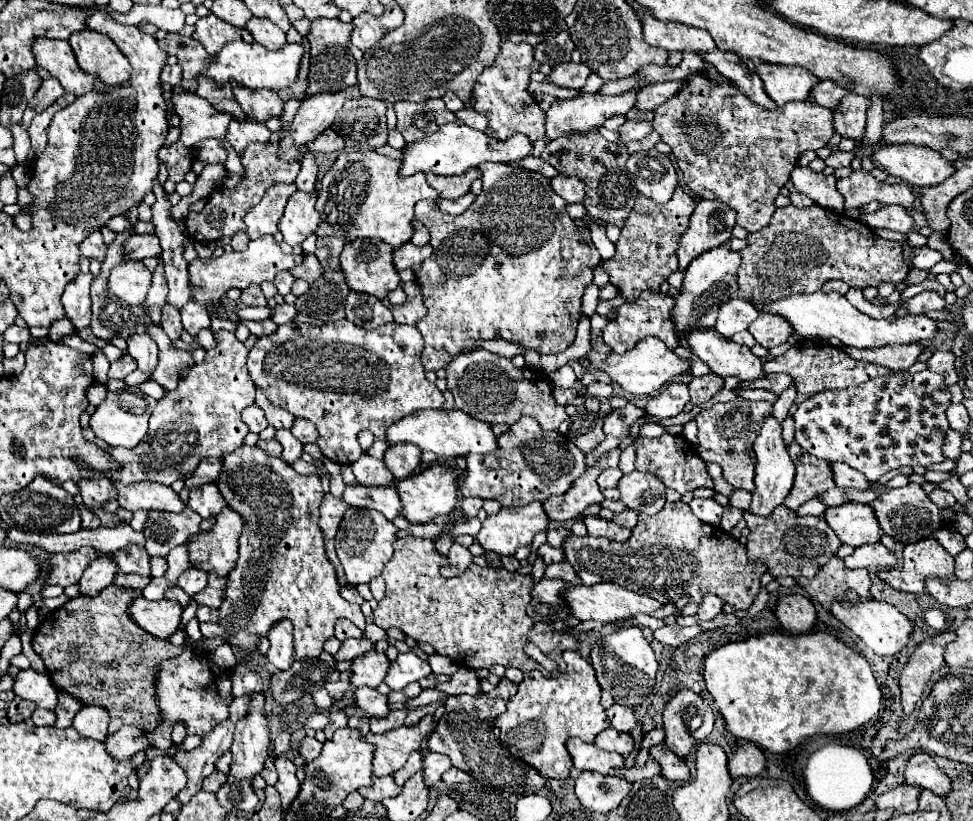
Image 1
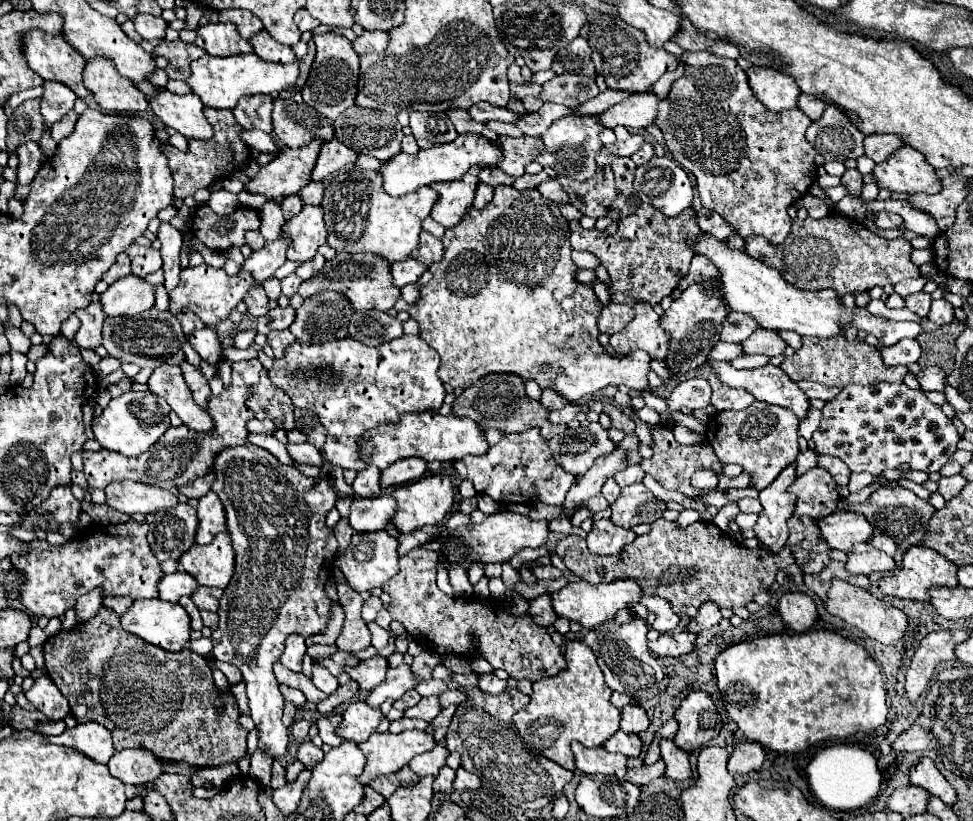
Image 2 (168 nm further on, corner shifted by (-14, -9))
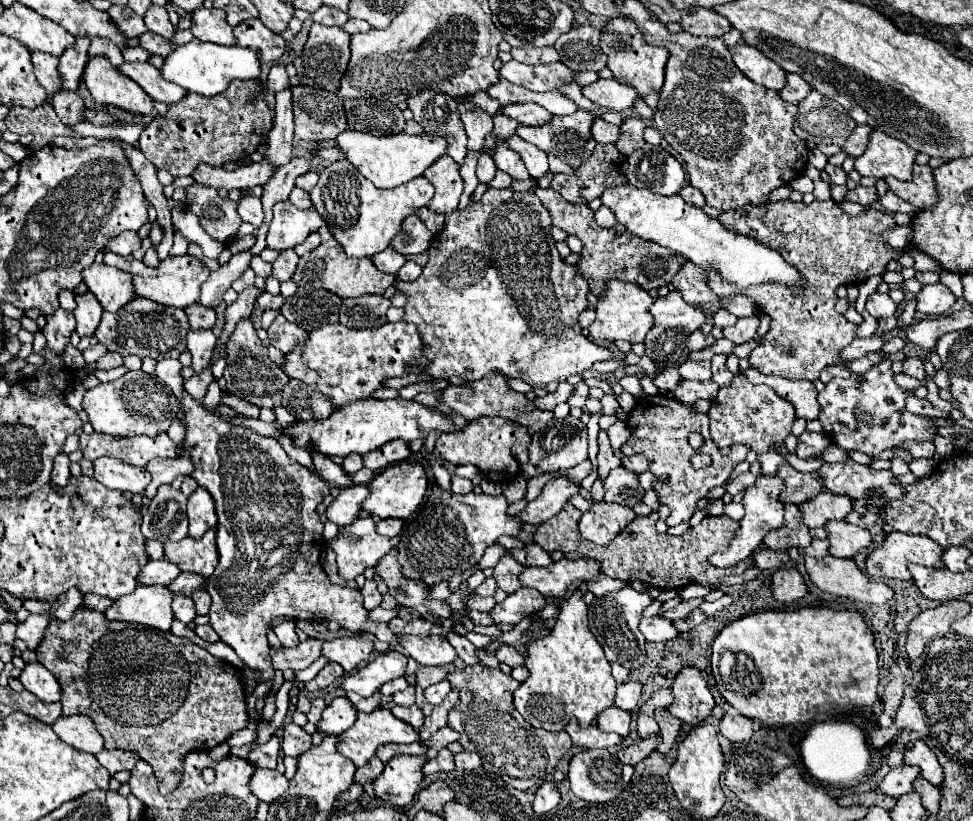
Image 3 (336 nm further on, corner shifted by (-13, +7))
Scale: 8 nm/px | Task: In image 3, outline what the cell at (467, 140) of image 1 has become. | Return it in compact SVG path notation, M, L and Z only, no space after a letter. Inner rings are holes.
M345 130L341 132L341 136L337 136L337 144L347 154L347 160L353 162L365 178L373 180L377 188L401 186L421 176L437 158L447 154L447 140L443 136L435 136L427 132L417 136L409 136L405 132L393 136L373 136L365 132Z

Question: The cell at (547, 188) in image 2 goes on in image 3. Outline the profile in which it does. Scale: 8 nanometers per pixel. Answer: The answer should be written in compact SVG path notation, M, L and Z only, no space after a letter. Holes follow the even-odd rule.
M517 134L511 136L511 138L507 138L507 144L523 156L523 162L527 166L527 172L533 178L541 178L547 172L549 164L547 164L547 154L543 150L537 150L537 146L533 146L533 144L531 146L525 144Z

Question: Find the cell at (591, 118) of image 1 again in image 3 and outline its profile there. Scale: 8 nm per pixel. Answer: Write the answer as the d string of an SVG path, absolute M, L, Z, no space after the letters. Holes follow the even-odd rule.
M577 110L575 114L569 114L569 116L553 116L547 124L541 124L541 126L519 126L517 136L529 144L535 144L537 148L541 148L547 154L561 158L571 168L579 168L585 160L589 160L589 156L593 154L593 148L597 144L591 138L591 124L593 124L591 114L585 110Z

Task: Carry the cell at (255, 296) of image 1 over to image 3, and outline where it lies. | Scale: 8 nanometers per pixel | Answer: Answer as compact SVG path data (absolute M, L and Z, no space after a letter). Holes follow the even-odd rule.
M249 268L249 270L245 270L245 272L243 272L243 276L239 276L239 278L233 282L233 290L243 292L245 288L253 286L253 282L255 282L255 272Z

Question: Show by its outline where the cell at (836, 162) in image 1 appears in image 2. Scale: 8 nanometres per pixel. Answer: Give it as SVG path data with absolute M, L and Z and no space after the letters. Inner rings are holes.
M846 170L840 178L842 186L846 186L850 196L858 196L862 190L862 174L858 170Z

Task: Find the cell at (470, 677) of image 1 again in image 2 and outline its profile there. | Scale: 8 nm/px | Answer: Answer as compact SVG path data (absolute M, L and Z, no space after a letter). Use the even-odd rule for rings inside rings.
M448 690L448 692L440 694L438 700L440 700L440 706L446 708L446 706L450 706L450 704L462 704L462 702L466 700L466 694L460 692L460 690Z

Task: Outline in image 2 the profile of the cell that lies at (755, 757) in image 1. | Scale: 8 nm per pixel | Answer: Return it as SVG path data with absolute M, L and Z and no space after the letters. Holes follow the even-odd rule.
M740 742L734 746L730 760L728 760L728 772L732 776L736 774L748 774L752 770L760 770L766 754L760 744L756 742Z

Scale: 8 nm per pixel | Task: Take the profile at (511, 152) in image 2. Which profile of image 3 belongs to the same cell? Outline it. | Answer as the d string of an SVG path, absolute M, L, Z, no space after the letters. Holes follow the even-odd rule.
M505 140L497 142L497 148L495 148L495 154L493 154L493 160L495 160L497 168L509 172L509 174L511 174L513 178L517 178L517 180L527 180L527 178L531 178L531 176L527 174L527 168L525 168L525 164L523 164L519 152L511 150L511 148L507 146Z

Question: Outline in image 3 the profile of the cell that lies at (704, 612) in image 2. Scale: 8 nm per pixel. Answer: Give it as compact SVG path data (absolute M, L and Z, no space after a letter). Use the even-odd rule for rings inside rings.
M693 598L693 600L683 600L679 606L675 606L673 610L667 610L663 612L661 616L663 618L669 618L669 620L677 620L677 618L685 618L687 614L691 614L691 610L699 608L699 604L703 604L705 600L703 598Z

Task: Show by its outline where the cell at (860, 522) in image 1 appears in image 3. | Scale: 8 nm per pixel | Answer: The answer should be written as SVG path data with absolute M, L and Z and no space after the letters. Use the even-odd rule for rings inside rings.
M821 492L821 496L801 504L801 512L809 528L819 528L831 520L845 520L853 512L853 502L847 496Z

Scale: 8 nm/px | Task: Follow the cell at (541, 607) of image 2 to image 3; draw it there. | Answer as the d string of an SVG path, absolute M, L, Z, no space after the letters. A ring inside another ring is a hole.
M521 588L509 594L501 604L495 604L491 610L491 618L495 624L519 624L525 616L535 614L545 608L545 596L541 596L533 588Z

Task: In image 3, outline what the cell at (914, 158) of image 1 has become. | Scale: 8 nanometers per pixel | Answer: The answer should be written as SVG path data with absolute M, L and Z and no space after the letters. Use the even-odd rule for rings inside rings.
M873 130L867 150L855 160L855 170L861 176L873 178L895 176L899 180L911 180L915 156L917 152L909 148L905 142L887 136L885 132Z

